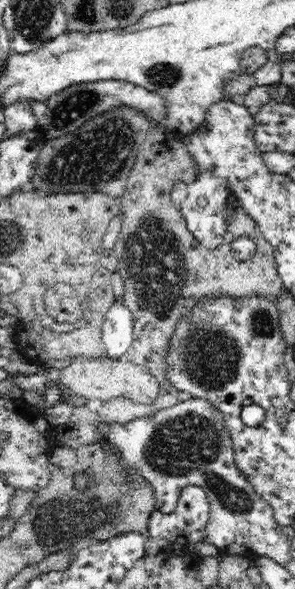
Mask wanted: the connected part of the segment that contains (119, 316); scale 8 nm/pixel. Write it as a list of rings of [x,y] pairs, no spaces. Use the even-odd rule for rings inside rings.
[[[116,300],[103,322],[105,357],[122,360],[131,346],[133,316],[122,300]]]

